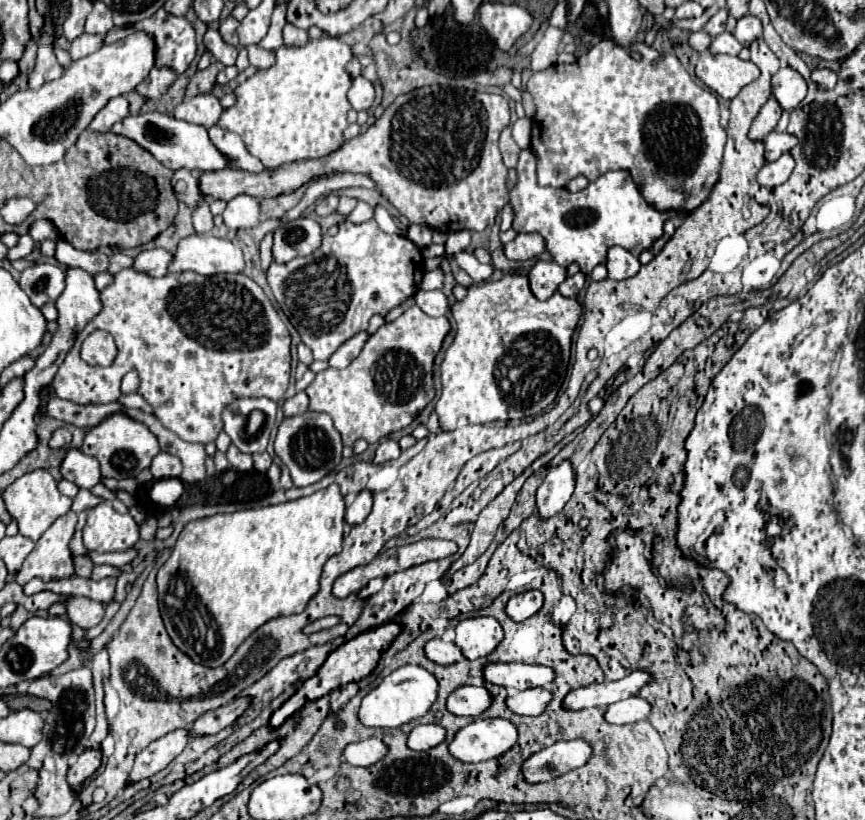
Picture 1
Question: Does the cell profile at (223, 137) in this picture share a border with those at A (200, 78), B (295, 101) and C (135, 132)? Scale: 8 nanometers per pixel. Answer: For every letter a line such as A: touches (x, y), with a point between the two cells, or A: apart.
A: apart
B: touches (244, 144)
C: touches (217, 148)

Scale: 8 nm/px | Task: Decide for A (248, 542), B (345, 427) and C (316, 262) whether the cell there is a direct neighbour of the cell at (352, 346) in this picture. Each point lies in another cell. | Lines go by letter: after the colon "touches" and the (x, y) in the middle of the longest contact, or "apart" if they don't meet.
A: apart
B: touches (352, 359)
C: touches (344, 342)

